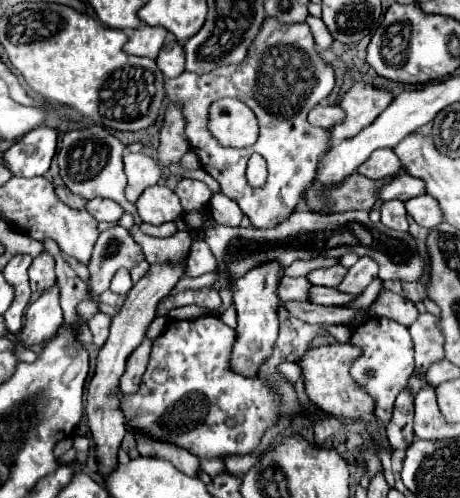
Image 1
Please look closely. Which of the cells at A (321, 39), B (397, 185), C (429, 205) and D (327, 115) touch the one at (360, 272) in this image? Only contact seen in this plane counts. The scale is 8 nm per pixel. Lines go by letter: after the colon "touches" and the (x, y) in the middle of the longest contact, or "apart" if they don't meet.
A: apart
B: apart
C: apart
D: apart

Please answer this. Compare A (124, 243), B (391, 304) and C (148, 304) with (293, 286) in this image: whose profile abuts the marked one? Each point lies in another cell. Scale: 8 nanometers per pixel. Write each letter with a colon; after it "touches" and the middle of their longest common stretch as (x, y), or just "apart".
A: apart
B: apart
C: apart

